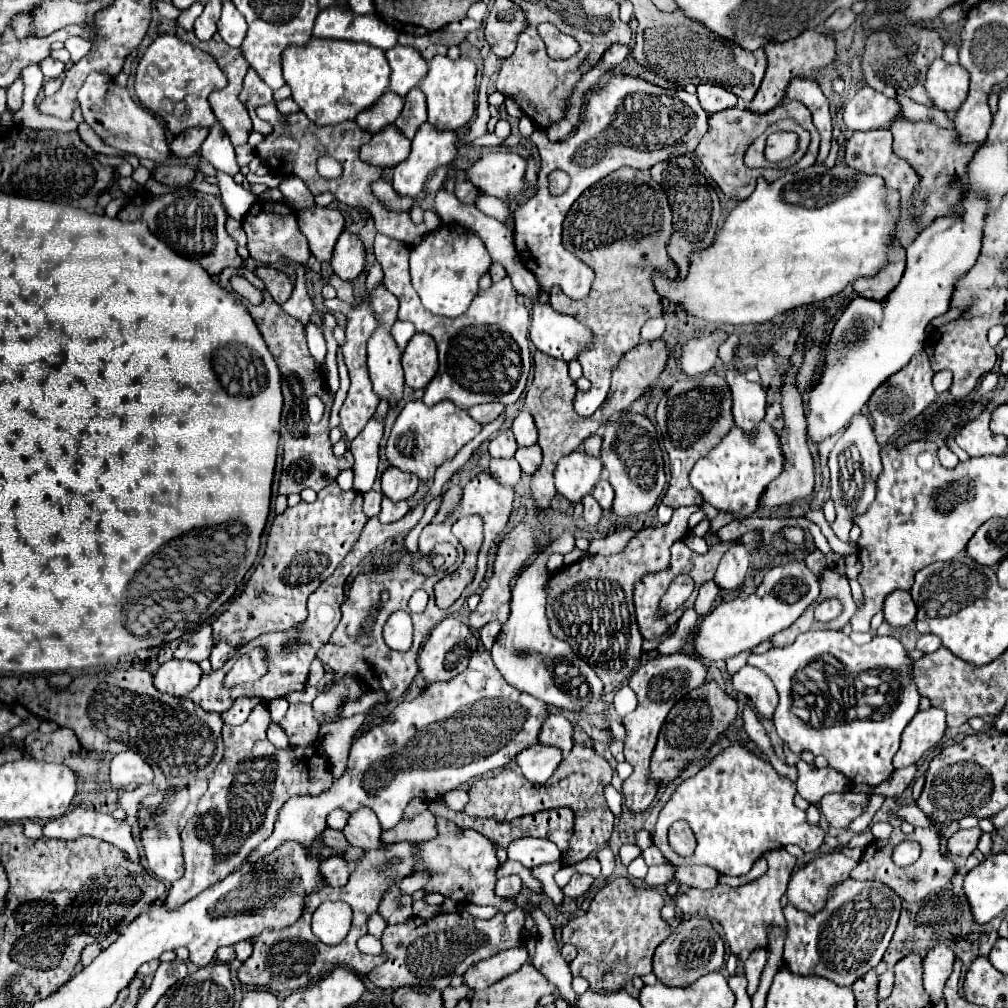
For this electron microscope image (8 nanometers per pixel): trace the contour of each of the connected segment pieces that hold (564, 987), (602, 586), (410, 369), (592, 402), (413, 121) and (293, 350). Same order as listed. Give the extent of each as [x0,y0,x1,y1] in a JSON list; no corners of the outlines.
[[528,906,576,1004],[546,506,696,694],[402,334,438,388],[550,168,676,416],[396,88,426,138],[254,292,354,496]]

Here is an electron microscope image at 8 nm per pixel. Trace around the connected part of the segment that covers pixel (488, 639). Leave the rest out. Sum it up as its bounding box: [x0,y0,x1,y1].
[480,622,500,650]

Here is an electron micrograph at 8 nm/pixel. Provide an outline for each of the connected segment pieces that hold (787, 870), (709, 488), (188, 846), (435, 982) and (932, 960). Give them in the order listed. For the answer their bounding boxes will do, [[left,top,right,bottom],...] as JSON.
[[676,848,796,962],[690,424,784,530],[166,708,332,908],[368,908,524,992],[922,942,954,1004]]

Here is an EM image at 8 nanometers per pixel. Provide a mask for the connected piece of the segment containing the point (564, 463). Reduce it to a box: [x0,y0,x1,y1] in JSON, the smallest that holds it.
[554,450,602,502]

